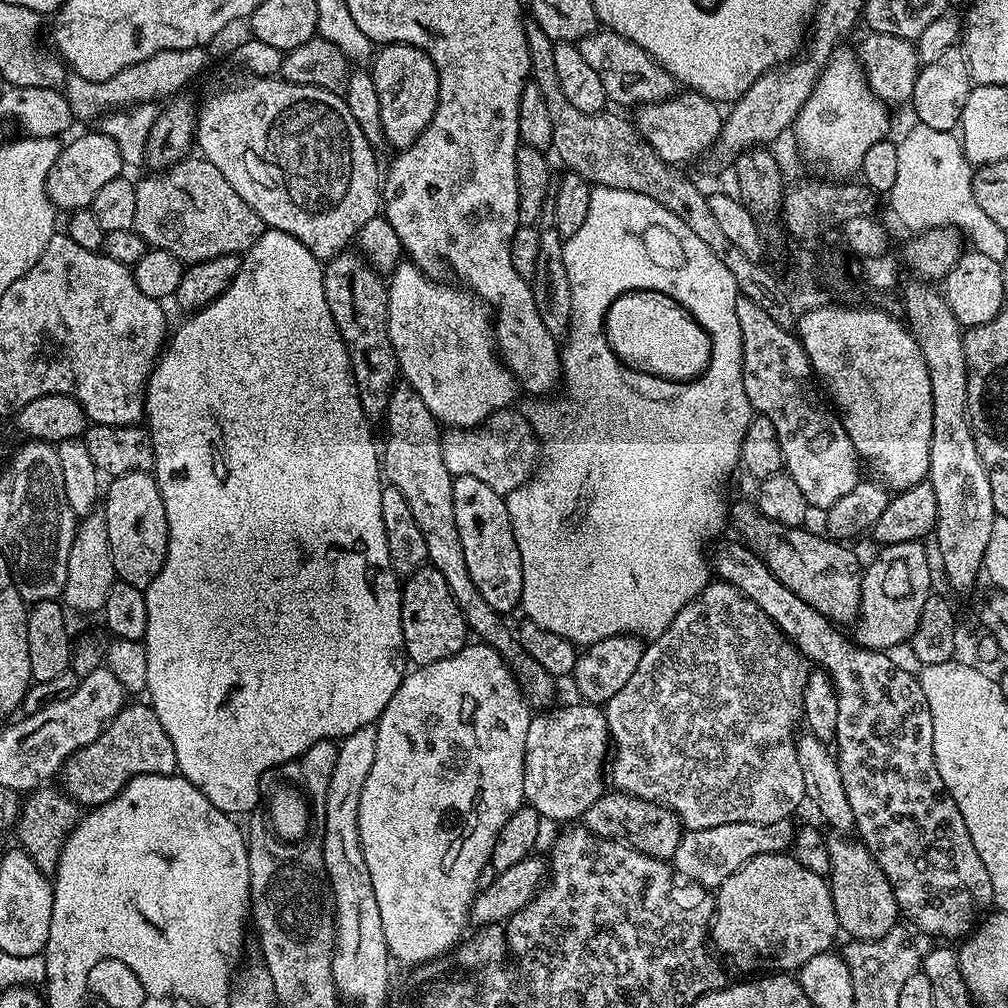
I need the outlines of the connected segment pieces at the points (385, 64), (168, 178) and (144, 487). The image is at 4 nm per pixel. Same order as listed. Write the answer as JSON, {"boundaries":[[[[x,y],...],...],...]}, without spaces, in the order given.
{"boundaries":[[[[385,44],[375,53],[370,73],[378,94],[383,139],[389,140],[393,149],[406,149],[430,126],[430,118],[434,118],[438,106],[438,70],[432,59],[414,46]]],[[[192,154],[167,170],[156,170],[151,174],[153,176],[144,176],[135,181],[136,205],[132,227],[138,234],[142,234],[148,245],[174,254],[185,265],[219,256],[240,256],[250,246],[254,246],[254,242],[258,242],[258,238],[266,230],[264,219],[249,204],[242,202],[242,198],[238,198],[238,190],[234,190],[234,186],[226,182],[222,170],[218,170],[214,162]]],[[[151,471],[113,476],[102,492],[102,511],[117,581],[146,589],[166,562],[168,527],[162,494]]]]}

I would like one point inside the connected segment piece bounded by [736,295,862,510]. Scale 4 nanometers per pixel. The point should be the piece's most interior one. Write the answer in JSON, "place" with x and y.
{"place":[776,373]}

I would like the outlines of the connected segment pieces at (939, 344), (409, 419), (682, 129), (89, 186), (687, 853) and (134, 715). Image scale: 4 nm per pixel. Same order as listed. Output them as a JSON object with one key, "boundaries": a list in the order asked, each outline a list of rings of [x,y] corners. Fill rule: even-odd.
{"boundaries":[[[[913,279],[904,288],[903,319],[908,331],[916,337],[922,358],[926,358],[934,402],[934,430],[930,434],[930,466],[926,477],[934,486],[934,499],[938,502],[934,541],[949,586],[956,592],[968,592],[984,568],[984,556],[997,518],[994,494],[978,446],[974,446],[972,427],[968,425],[968,375],[962,329],[943,295],[937,289],[935,292],[931,283]]],[[[407,382],[397,383],[392,389],[382,423],[388,431],[384,444],[382,440],[382,476],[391,487],[400,490],[402,498],[410,504],[410,514],[426,540],[428,564],[446,578],[446,586],[450,586],[450,594],[469,629],[475,635],[477,632],[480,635],[477,637],[506,661],[529,705],[551,705],[556,696],[557,681],[526,654],[517,633],[513,629],[511,632],[504,625],[505,617],[496,612],[482,594],[478,594],[478,586],[474,586],[474,578],[470,578],[470,570],[466,570],[466,554],[462,554],[462,538],[458,538],[458,522],[454,522],[454,477],[450,470],[446,470],[446,462],[442,458],[441,425]]],[[[684,90],[669,99],[659,100],[657,104],[639,105],[634,112],[634,123],[640,136],[661,159],[672,162],[676,160],[675,156],[680,156],[683,152],[707,153],[715,145],[724,125],[720,108],[717,101],[707,100],[700,92]]],[[[93,130],[74,139],[61,149],[59,158],[55,160],[47,176],[47,194],[57,209],[73,212],[80,208],[89,207],[95,194],[102,186],[123,173],[120,148],[113,138],[102,131]]],[[[791,819],[773,824],[751,824],[750,822],[726,822],[726,826],[710,826],[709,828],[694,828],[685,831],[678,842],[678,850],[670,858],[670,864],[677,873],[684,875],[685,881],[691,882],[705,890],[719,888],[730,874],[734,874],[746,862],[754,857],[771,852],[784,852],[791,849],[794,844],[794,824]]],[[[128,702],[94,742],[79,748],[64,763],[58,773],[58,780],[61,780],[59,783],[63,791],[77,804],[91,810],[110,802],[110,798],[118,795],[135,776],[170,776],[175,772],[174,742],[170,742],[170,734],[162,730],[158,714],[154,714],[147,703]]]]}

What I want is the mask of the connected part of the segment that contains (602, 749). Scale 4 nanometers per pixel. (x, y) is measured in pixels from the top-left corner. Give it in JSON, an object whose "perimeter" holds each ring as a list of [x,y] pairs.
{"perimeter":[[[587,702],[575,703],[541,711],[541,716],[533,715],[530,730],[526,730],[524,798],[527,807],[538,810],[545,821],[579,821],[606,791],[610,737],[604,708]]]}

